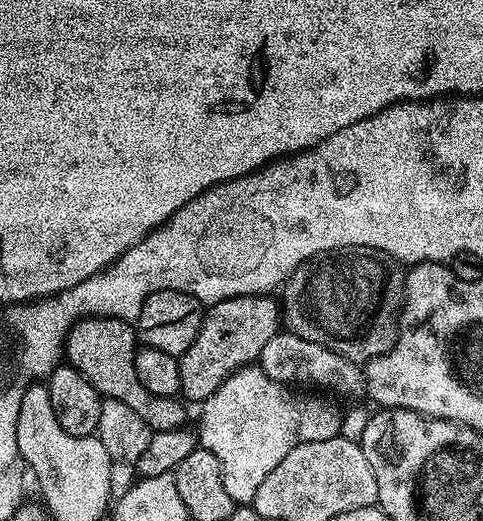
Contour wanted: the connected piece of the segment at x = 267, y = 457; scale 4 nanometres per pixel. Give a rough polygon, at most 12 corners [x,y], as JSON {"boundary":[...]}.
{"boundary":[[257,364],[201,403],[201,449],[236,504],[299,442],[336,438],[341,409]]}

